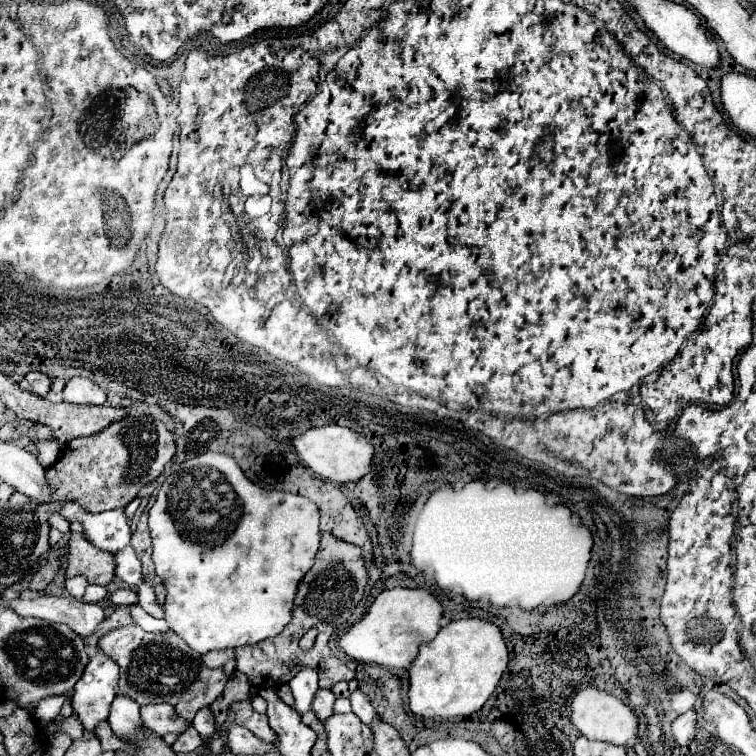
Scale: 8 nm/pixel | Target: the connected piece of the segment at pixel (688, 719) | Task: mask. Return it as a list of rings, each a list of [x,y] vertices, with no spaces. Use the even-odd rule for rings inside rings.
[[[690,708],[688,712],[680,714],[672,724],[672,736],[680,746],[688,746],[696,736],[696,724],[698,724],[698,712]]]

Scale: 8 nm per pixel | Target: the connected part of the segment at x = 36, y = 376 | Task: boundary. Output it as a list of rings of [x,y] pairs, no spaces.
[[[28,372],[26,380],[30,384],[30,390],[38,396],[46,396],[46,392],[50,390],[50,384],[52,384],[52,380],[42,372]]]

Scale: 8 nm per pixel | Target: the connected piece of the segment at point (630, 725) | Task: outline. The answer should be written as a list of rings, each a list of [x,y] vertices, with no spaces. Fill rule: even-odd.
[[[586,688],[586,690],[578,692],[574,702],[572,702],[572,724],[586,738],[614,742],[614,744],[628,744],[630,740],[634,740],[638,736],[640,718],[620,698],[616,698],[616,696],[608,694],[608,692],[602,692],[598,688]]]

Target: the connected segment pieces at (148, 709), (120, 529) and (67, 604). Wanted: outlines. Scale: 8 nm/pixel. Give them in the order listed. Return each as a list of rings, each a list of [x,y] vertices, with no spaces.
[[[148,704],[140,708],[140,716],[142,716],[142,724],[150,730],[154,730],[158,736],[164,736],[168,732],[174,734],[182,734],[184,730],[188,730],[192,726],[192,722],[182,720],[174,706],[170,704]]]
[[[68,502],[66,506],[62,506],[60,514],[68,522],[82,522],[86,538],[100,550],[116,554],[120,548],[130,544],[132,530],[126,520],[124,508],[116,508],[100,514],[86,514],[84,510],[78,510],[74,502]]]
[[[44,594],[38,600],[18,598],[10,602],[10,608],[18,610],[18,614],[42,618],[46,622],[68,624],[82,638],[90,636],[104,620],[104,610],[98,604],[88,604],[72,596]]]

